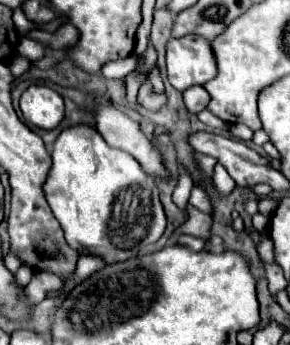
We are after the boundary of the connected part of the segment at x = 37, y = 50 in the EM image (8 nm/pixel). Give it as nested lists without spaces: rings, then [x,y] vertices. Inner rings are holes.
[[[32,38],[21,39],[16,48],[16,56],[28,58],[28,60],[40,60],[44,56],[44,52],[46,52],[44,44],[40,44]]]

